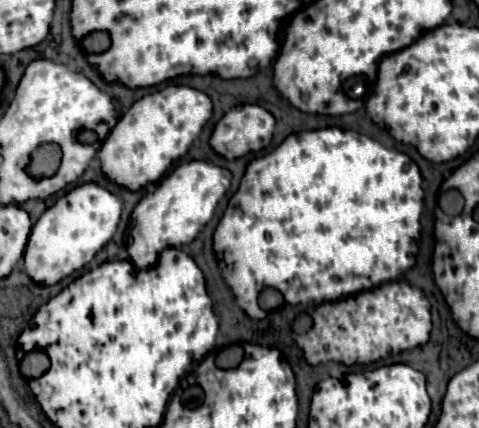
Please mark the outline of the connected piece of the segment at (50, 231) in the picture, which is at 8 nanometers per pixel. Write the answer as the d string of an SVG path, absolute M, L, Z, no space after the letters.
M83 184L61 196L35 222L23 254L25 272L35 284L51 286L83 268L111 240L121 216L121 200L97 184Z

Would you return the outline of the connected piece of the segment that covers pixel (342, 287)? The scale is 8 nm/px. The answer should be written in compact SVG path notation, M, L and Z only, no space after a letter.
M311 130L287 136L271 154L247 164L239 190L213 232L213 252L235 302L249 318L261 320L266 312L257 306L257 298L267 286L279 290L285 304L295 306L337 300L395 280L415 264L421 212L421 174L405 154L387 150L383 144L351 130Z

